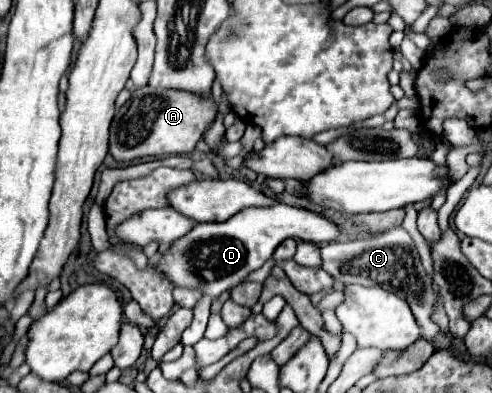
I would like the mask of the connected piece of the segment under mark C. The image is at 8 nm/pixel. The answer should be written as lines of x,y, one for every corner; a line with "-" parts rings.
393,228
383,234
347,240
347,242
329,242
321,246
323,270
327,270
335,280
343,284
361,284
361,286
385,286
389,292
403,298
421,328
425,340
433,340
439,332
439,326
433,322
433,312
437,308
437,294
433,290
433,280
425,272
417,248
413,246
411,236
403,228

